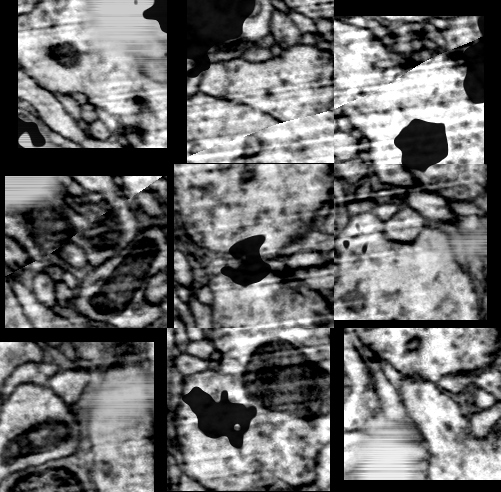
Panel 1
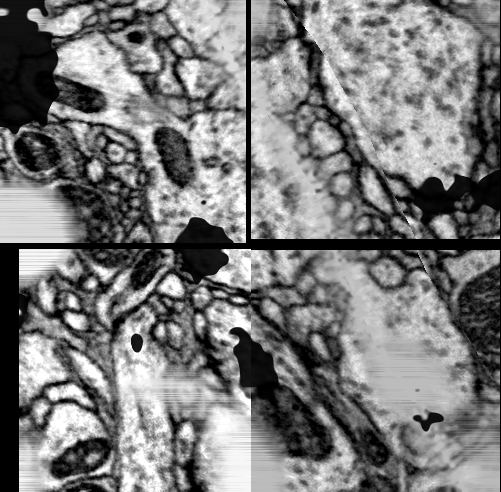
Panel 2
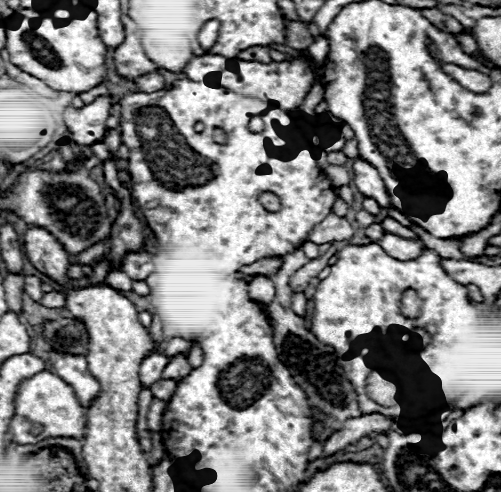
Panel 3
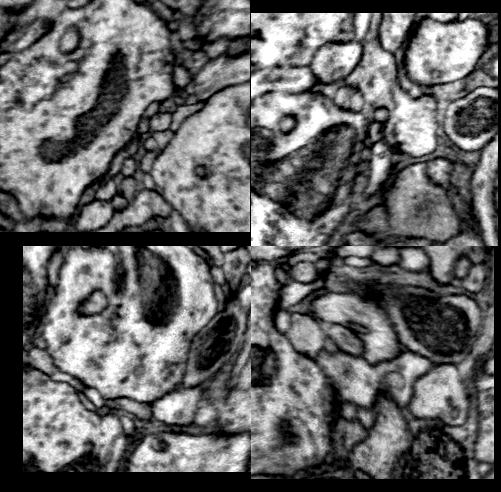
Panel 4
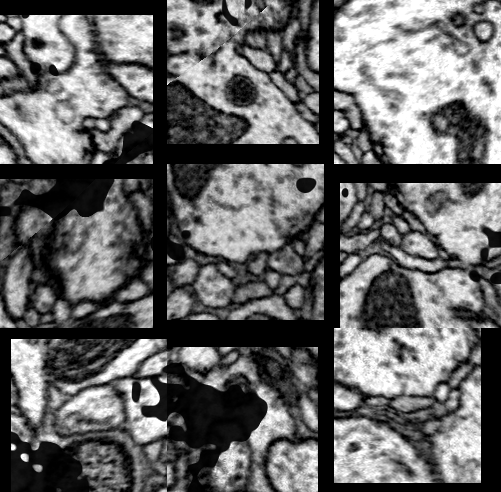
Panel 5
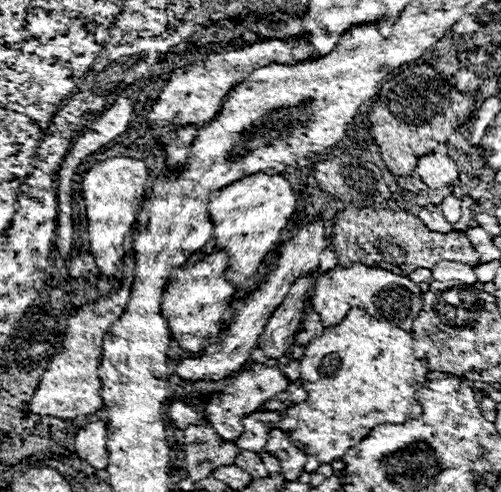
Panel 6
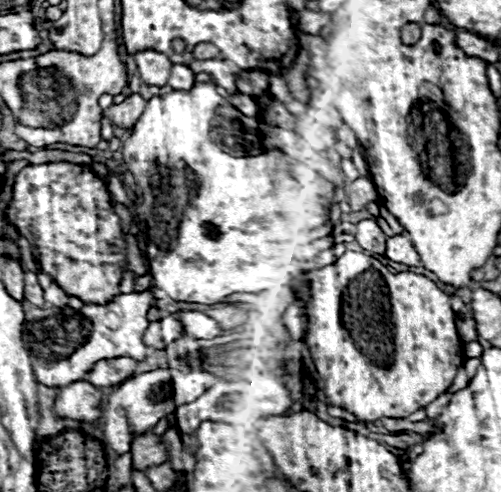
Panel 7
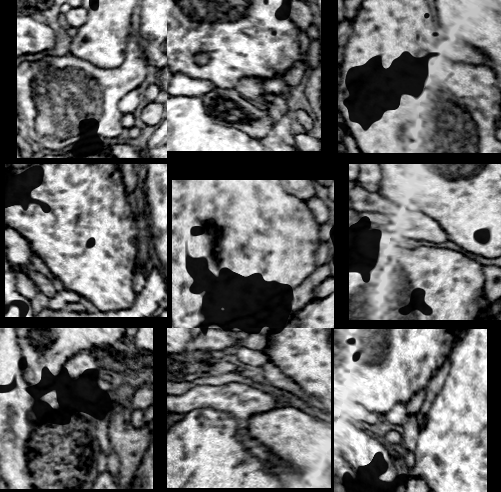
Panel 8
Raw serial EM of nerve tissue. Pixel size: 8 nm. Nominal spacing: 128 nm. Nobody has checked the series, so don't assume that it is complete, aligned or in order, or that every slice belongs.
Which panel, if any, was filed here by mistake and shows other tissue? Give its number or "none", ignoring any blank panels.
6

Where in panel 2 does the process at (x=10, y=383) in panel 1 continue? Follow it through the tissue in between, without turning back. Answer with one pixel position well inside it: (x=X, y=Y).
(x=39, y=411)

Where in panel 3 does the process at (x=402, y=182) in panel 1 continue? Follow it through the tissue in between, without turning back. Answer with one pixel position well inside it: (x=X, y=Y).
(x=367, y=178)

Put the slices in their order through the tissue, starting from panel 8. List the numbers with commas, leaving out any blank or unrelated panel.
8, 7, 5, 4, 3, 2, 1

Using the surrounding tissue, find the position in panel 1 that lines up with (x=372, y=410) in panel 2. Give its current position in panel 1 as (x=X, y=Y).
(x=374, y=343)

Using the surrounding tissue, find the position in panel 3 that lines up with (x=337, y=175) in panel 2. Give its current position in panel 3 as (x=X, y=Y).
(x=343, y=175)

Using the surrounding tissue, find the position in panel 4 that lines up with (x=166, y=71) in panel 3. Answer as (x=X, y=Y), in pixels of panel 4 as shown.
(x=332, y=79)

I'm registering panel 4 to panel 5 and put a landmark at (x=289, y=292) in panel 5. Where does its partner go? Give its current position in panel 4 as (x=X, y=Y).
(x=242, y=292)

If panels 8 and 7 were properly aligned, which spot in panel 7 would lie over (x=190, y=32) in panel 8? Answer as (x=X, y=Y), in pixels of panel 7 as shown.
(x=189, y=23)

